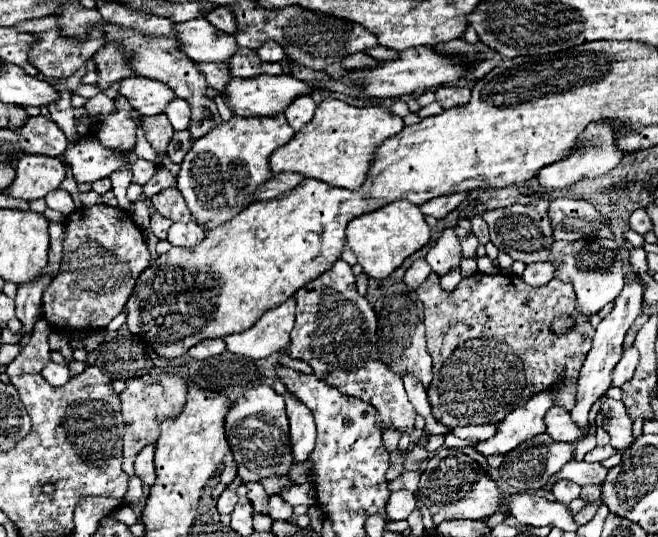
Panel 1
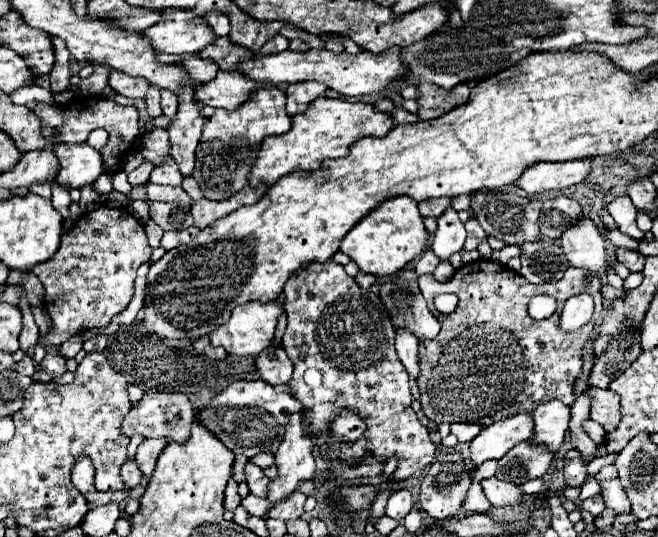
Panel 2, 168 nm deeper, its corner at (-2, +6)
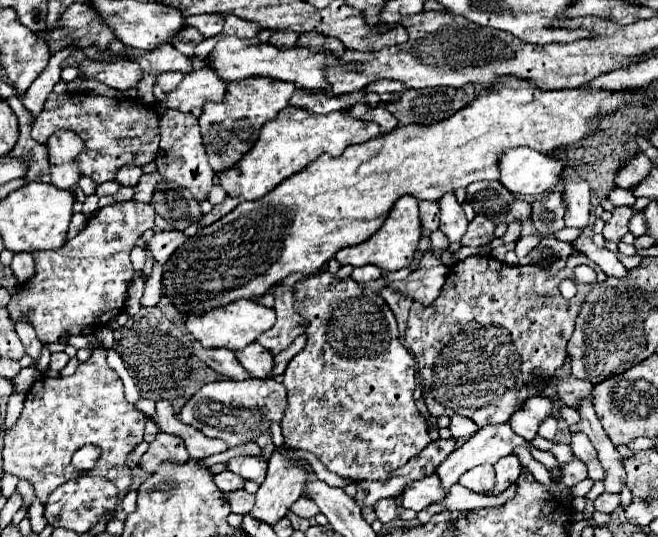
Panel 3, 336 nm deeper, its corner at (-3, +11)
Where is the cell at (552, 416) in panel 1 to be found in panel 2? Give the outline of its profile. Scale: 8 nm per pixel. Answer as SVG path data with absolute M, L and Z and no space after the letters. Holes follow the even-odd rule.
M552 400L538 406L532 412L532 416L534 416L536 432L530 440L536 444L548 444L550 450L554 448L560 450L570 424L570 408L564 402Z

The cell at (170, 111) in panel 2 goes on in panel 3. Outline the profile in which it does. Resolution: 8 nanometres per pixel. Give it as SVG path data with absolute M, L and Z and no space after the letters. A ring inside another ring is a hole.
M159 73L157 75L157 81L155 81L155 87L153 87L153 93L155 93L155 99L163 99L167 93L171 93L179 83L183 81L183 73Z

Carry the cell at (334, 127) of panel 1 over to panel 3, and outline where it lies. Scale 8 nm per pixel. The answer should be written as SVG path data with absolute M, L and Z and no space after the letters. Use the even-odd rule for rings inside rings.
M287 105L279 111L277 119L263 125L259 141L255 141L255 149L251 149L251 153L247 153L247 157L243 157L237 167L233 165L231 169L227 169L227 173L219 173L219 185L229 197L239 197L241 201L259 199L273 191L287 177L303 171L321 153L341 155L347 145L365 143L377 135L379 125L349 117L347 111L315 115L307 113L305 109Z

